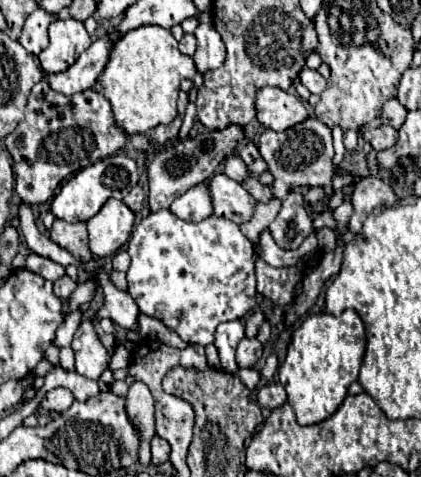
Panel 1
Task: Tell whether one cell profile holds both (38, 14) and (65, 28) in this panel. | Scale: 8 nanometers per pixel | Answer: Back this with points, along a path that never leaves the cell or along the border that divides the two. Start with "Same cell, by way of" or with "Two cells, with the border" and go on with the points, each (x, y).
Two cells, with the border (37, 57), (39, 56), (39, 53), (43, 51), (43, 49), (46, 49), (48, 47), (48, 28), (49, 25), (57, 18)

